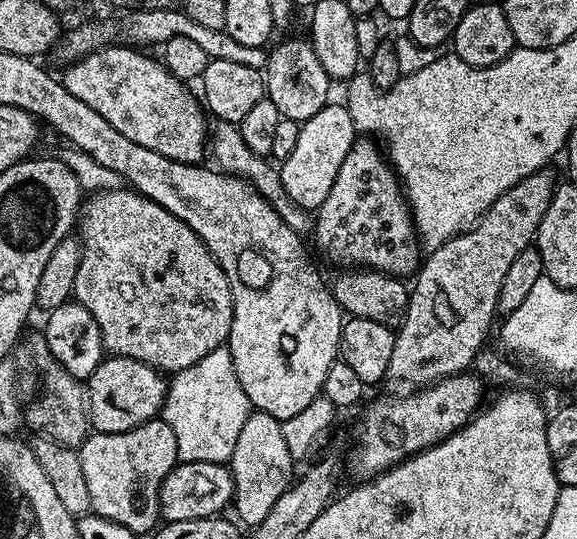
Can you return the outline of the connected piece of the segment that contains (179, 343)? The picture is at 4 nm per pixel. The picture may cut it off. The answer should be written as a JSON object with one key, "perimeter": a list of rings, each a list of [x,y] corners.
{"perimeter":[[[135,191],[128,192],[118,194],[109,205],[106,205],[107,221],[100,233],[91,238],[90,243],[92,243],[92,246],[89,244],[85,248],[84,258],[78,267],[78,275],[74,279],[72,291],[79,305],[86,307],[86,311],[90,311],[90,315],[94,315],[100,327],[100,334],[103,336],[105,348],[109,354],[145,361],[148,365],[153,365],[153,367],[161,371],[169,371],[168,369],[179,371],[198,363],[198,359],[210,355],[210,351],[221,348],[227,342],[228,332],[232,326],[232,292],[230,291],[230,283],[226,279],[222,267],[214,259],[214,255],[204,245],[202,238],[187,223],[179,221],[169,209],[164,209],[157,201],[142,197]]]}

